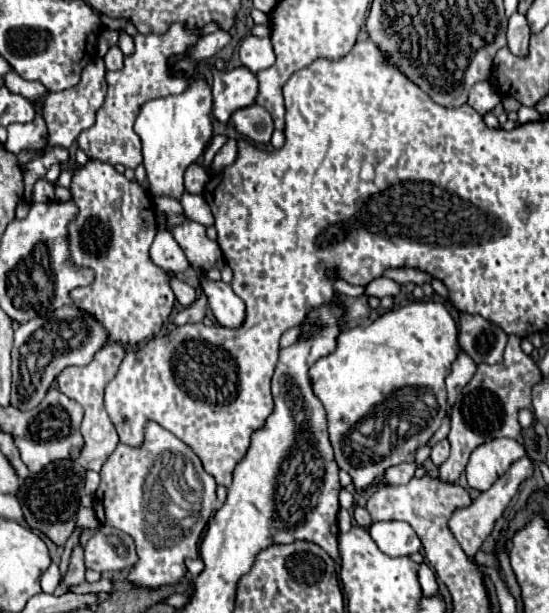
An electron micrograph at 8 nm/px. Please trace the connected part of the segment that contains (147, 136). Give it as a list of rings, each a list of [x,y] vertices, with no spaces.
[[[203,73],[191,77],[191,85],[181,95],[151,99],[141,105],[135,119],[135,131],[143,141],[143,165],[147,169],[147,183],[153,197],[169,195],[179,199],[183,195],[183,173],[195,163],[207,143],[211,141],[211,87]]]

